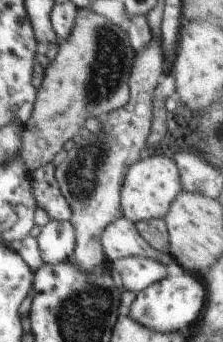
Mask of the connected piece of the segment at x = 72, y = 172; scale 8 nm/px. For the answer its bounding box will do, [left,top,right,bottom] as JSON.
[54,37,165,272]

